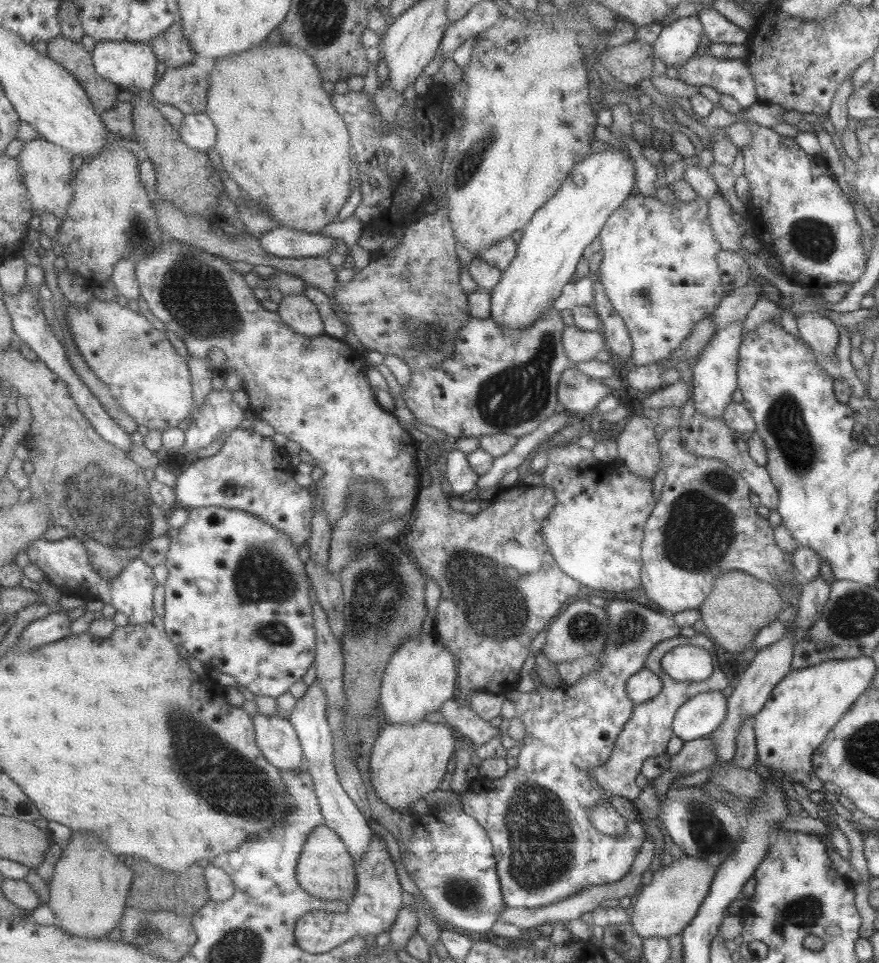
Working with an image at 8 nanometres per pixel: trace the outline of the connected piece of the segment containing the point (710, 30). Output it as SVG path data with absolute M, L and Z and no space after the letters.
M713 8L699 12L697 16L709 43L724 42L726 45L741 45L747 43L749 34L728 22L719 12Z

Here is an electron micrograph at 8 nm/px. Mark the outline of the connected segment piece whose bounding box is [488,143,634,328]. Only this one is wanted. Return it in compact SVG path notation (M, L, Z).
M612 144L609 150L589 154L575 164L557 192L538 208L522 228L516 253L502 270L490 293L489 318L506 328L523 328L553 306L561 288L575 274L584 248L599 234L607 217L629 197L633 161Z

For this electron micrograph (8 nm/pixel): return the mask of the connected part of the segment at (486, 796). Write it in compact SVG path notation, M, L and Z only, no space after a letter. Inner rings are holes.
M613 600L605 604L605 610L608 616L607 637L603 648L596 653L600 666L576 680L575 684L559 684L559 690L551 694L543 692L538 683L535 694L510 691L514 717L519 718L525 727L523 745L516 756L517 766L496 779L475 778L461 795L462 811L479 823L492 845L505 907L537 909L567 899L584 888L615 883L629 872L641 844L646 840L641 816L633 802L625 797L609 796L608 800L626 820L625 837L609 837L593 828L589 813L596 805L598 791L588 770L603 765L608 759L615 737L630 717L634 704L624 691L626 680L635 671L644 668L644 658L658 642L679 636L680 627L666 614L655 612L639 600Z

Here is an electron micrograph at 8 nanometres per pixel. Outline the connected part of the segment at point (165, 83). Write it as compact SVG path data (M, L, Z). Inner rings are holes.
M191 62L183 67L166 69L149 96L156 103L176 106L187 115L204 112L207 89L207 72Z

